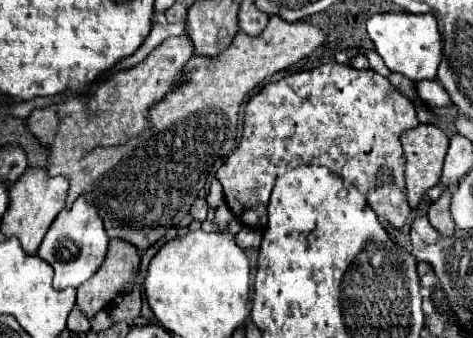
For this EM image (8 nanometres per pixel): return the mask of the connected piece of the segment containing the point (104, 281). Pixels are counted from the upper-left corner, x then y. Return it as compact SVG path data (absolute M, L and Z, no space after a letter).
M111 239L109 241L109 253L107 259L103 261L103 267L95 273L93 279L89 279L87 283L83 283L81 287L77 287L77 305L83 309L83 313L91 319L97 311L101 311L115 295L127 291L135 279L137 279L137 271L141 265L141 257L135 245L131 245L125 239Z

